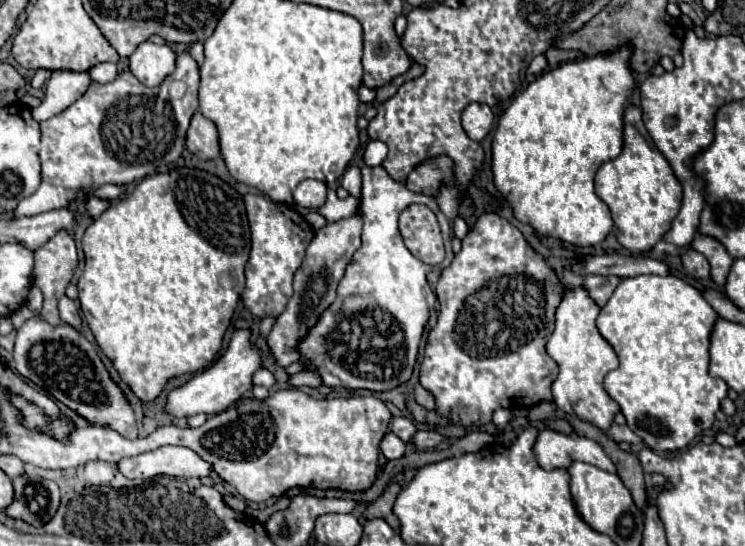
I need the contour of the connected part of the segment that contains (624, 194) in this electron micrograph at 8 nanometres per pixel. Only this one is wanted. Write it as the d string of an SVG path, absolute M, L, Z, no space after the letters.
M628 105L624 113L622 153L616 159L600 165L596 171L596 195L612 211L614 235L618 243L632 253L650 251L670 229L672 219L680 211L682 185L666 157L656 151L642 121L642 109L636 105Z

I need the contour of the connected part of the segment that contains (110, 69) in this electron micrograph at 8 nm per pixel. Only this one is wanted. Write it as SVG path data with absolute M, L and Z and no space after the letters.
M102 63L102 65L96 65L94 69L90 69L90 77L96 83L110 83L110 81L114 81L116 75L118 75L118 71L116 71L114 63Z

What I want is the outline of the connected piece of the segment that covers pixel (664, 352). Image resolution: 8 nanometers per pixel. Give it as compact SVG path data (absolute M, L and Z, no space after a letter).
M640 275L622 279L610 301L600 309L596 327L600 335L614 347L620 359L620 367L606 375L604 389L620 405L628 427L654 451L685 449L696 436L708 431L714 423L714 413L720 409L720 401L728 391L728 385L722 379L714 379L708 373L710 329L714 327L716 319L718 315L702 297L702 293L672 275Z

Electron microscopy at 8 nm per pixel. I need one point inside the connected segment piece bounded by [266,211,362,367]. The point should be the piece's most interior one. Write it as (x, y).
(331, 250)

